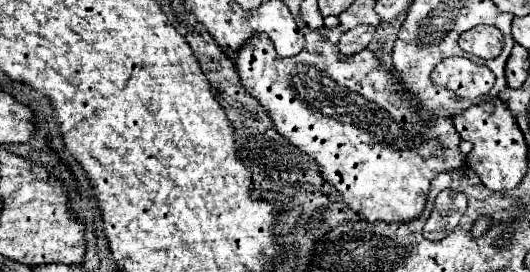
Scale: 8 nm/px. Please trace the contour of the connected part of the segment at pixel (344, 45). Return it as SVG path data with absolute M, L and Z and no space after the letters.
M360 24L348 32L344 32L340 36L340 42L338 42L338 50L342 56L352 56L360 50L364 50L374 38L376 38L376 30L380 26L370 26L370 24Z

